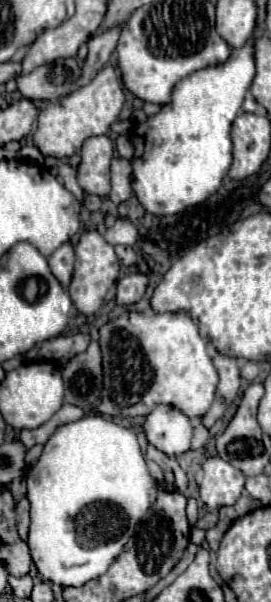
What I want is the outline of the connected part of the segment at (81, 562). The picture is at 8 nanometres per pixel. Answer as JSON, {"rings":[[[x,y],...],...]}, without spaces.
{"rings":[[[84,416],[76,422],[62,424],[44,444],[42,456],[26,474],[30,500],[28,548],[40,576],[58,586],[82,586],[102,576],[114,558],[124,550],[134,526],[152,508],[158,484],[150,476],[136,434],[104,416]]]}

